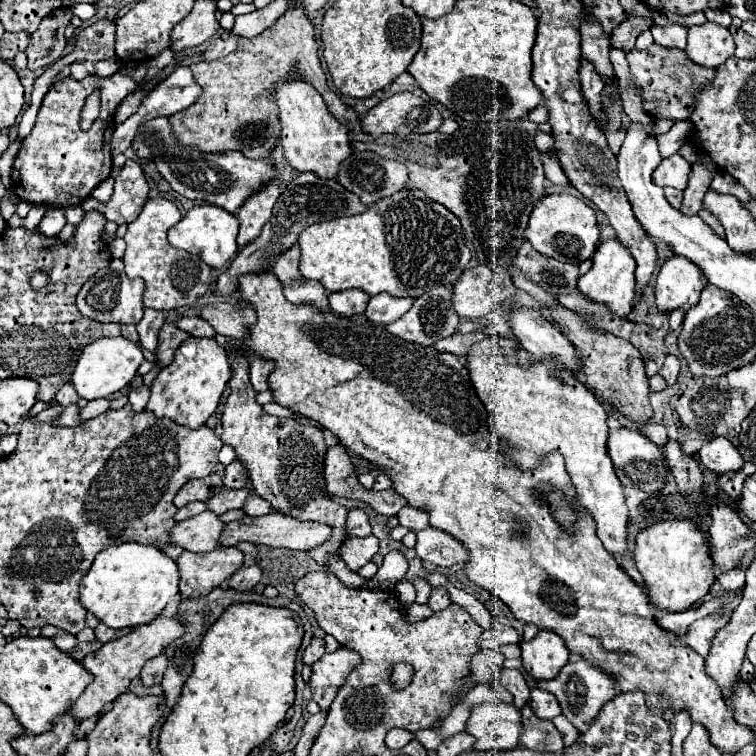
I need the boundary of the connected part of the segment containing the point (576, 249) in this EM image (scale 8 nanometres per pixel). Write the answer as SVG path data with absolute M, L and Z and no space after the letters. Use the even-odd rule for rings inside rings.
M568 193L542 197L530 215L524 235L536 251L540 251L542 255L560 259L564 263L582 263L590 259L600 241L594 211L580 197L574 197Z

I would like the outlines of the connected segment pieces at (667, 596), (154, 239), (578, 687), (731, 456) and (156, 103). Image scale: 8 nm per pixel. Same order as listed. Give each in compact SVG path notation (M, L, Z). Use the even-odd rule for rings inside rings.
M668 519L642 529L634 543L634 563L650 585L652 603L666 611L684 611L698 603L716 581L708 535L692 519Z
M154 197L146 201L138 219L128 223L128 231L124 235L124 241L128 247L122 259L126 265L128 277L146 279L144 307L158 309L158 311L170 311L170 309L192 305L200 295L206 293L206 289L212 283L212 269L208 269L208 265L202 259L186 251L174 249L168 243L168 229L172 229L180 219L182 215L172 201L164 197Z
M580 659L580 661L572 661L568 663L558 677L550 679L550 681L544 681L544 685L538 685L540 689L544 691L550 691L560 707L562 707L562 713L566 715L566 719L578 729L578 731L588 731L588 723L598 715L600 707L612 699L616 695L616 679L614 675L610 675L608 671L600 671L600 667L592 667L592 663Z
M712 437L708 443L704 443L700 449L700 463L714 473L738 471L744 465L736 447L726 437Z
M178 65L164 81L160 81L152 91L146 93L138 115L142 123L156 117L168 117L192 105L198 97L200 85L194 81L192 71L186 65Z

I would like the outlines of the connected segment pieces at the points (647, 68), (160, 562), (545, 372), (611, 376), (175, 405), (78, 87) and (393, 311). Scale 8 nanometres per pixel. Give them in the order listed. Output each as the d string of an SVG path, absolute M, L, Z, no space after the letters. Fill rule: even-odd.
M658 43L644 51L634 47L628 53L628 63L632 69L632 79L642 89L644 111L652 119L688 119L694 111L694 99L700 95L700 91L704 91L704 83L710 83L716 77L716 69L690 61L684 49L668 49Z
M142 543L110 545L100 551L80 583L80 601L102 623L114 629L136 627L154 621L166 603L178 593L178 565L164 551Z
M490 337L486 341L476 343L470 349L468 355L468 369L472 385L482 399L482 403L488 409L488 428L498 435L502 441L506 441L514 453L508 453L508 457L522 469L534 469L538 467L546 455L560 453L566 461L566 469L572 477L572 485L576 487L574 501L594 517L598 525L598 537L602 545L612 555L626 555L628 547L628 507L624 503L624 487L616 475L614 463L608 455L608 425L606 425L606 411L600 407L596 397L588 391L588 387L580 381L568 375L568 371L556 367L554 363L534 363L532 367L524 369L516 363L516 349L514 343L504 337Z
M512 271L512 281L518 289L524 289L526 293L530 293L532 297L536 297L538 301L542 301L548 307L548 315L552 321L556 321L558 325L564 327L564 333L568 335L568 339L572 343L576 343L578 351L580 351L580 359L584 359L584 375L586 375L586 385L590 389L594 389L596 393L600 393L608 403L612 403L618 411L622 411L626 417L644 423L646 419L652 417L652 407L648 403L648 395L650 395L650 385L648 385L648 375L644 371L644 361L640 351L626 339L620 339L616 335L610 333L596 333L592 329L586 329L578 315L568 311L566 307L554 303L554 295L548 295L546 291L540 291L540 287L536 287L534 283L530 283L524 275L520 275L518 271Z
M190 337L180 345L174 361L156 375L146 409L150 409L156 417L168 417L178 425L196 429L216 411L228 379L230 367L226 361L226 351L216 343L216 339Z
M120 73L112 77L100 79L90 75L82 81L74 77L66 77L56 81L46 93L42 107L38 111L38 119L28 137L22 139L20 151L14 159L12 171L12 189L14 193L30 203L42 203L48 207L68 207L82 203L92 189L110 177L112 171L112 155L110 155L110 139L114 127L114 111L122 103L126 95L136 89L136 83ZM100 87L100 115L98 121L88 131L80 129L80 113L86 97Z
M380 293L380 295L370 297L364 315L368 321L372 321L376 325L386 325L386 323L400 319L412 307L412 303L414 303L414 299L396 299L392 295Z

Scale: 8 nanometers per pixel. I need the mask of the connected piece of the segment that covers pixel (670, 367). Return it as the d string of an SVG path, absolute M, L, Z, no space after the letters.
M666 355L662 367L660 367L660 375L668 381L668 385L676 383L676 377L678 377L678 371L680 371L680 359L676 355Z

